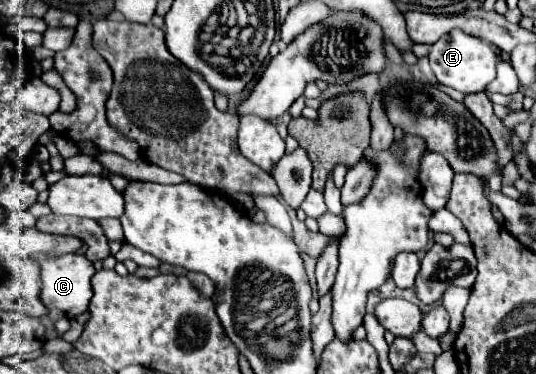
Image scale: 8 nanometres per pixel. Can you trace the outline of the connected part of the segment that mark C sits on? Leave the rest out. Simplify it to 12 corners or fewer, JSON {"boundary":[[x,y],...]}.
{"boundary":[[84,255],[42,263],[48,317],[76,317],[92,299],[96,273]]}

